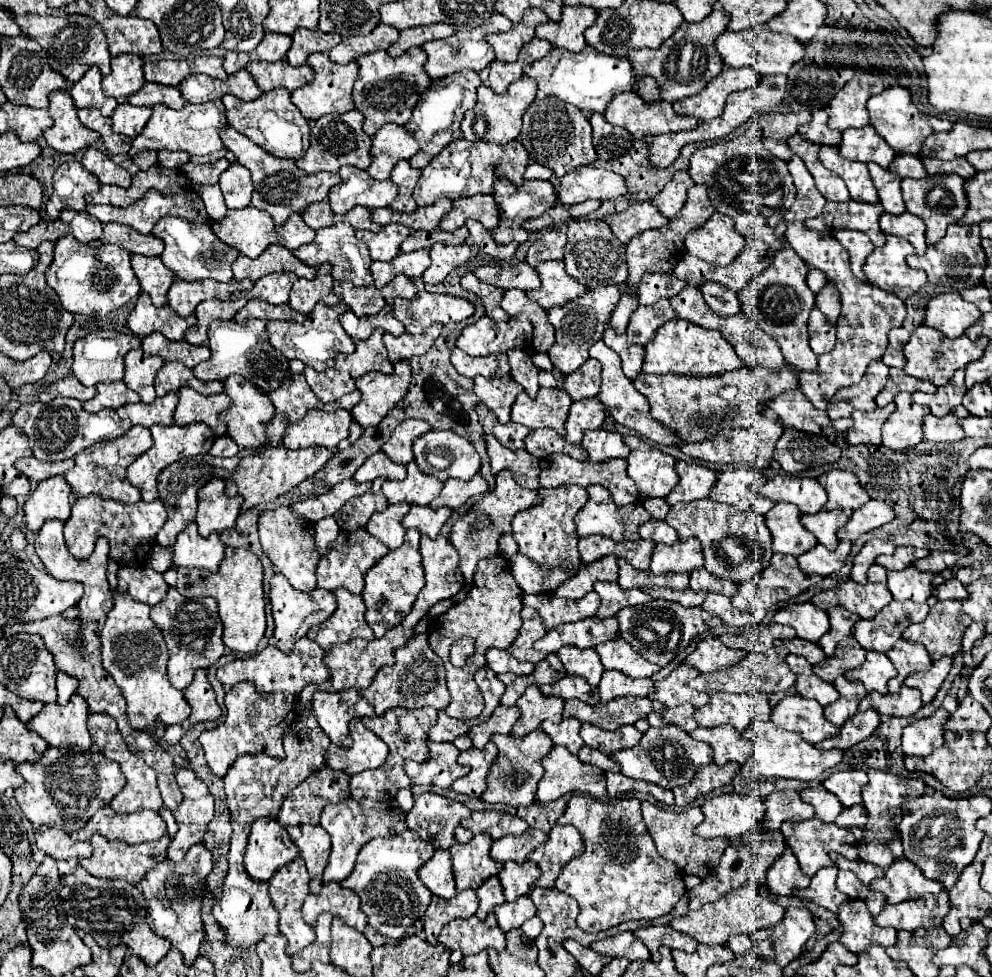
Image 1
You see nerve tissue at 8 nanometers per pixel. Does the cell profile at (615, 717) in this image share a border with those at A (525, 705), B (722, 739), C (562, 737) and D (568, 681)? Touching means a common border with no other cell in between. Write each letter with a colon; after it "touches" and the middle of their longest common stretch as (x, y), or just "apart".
A: touches (562, 709)
B: apart
C: touches (574, 718)
D: touches (582, 700)

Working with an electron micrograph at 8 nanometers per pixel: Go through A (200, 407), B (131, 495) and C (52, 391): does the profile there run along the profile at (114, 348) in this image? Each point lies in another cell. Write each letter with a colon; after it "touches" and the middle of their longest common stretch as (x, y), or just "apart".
A: apart
B: apart
C: touches (80, 381)

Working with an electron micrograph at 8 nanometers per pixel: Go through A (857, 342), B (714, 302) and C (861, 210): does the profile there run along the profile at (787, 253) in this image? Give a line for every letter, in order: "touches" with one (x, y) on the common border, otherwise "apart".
A: touches (798, 254)
B: touches (739, 301)
C: apart

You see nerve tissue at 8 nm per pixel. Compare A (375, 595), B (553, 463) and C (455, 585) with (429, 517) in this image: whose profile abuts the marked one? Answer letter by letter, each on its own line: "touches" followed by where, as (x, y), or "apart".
A: touches (414, 528)
B: apart
C: touches (430, 536)

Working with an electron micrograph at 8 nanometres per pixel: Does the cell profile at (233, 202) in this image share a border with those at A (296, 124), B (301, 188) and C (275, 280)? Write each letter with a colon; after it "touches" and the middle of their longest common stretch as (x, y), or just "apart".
A: apart
B: touches (250, 177)
C: apart

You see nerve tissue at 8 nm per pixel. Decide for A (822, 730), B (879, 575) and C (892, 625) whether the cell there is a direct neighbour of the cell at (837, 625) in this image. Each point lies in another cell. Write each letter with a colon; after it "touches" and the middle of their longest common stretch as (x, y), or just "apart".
A: apart
B: touches (847, 609)
C: touches (853, 626)

